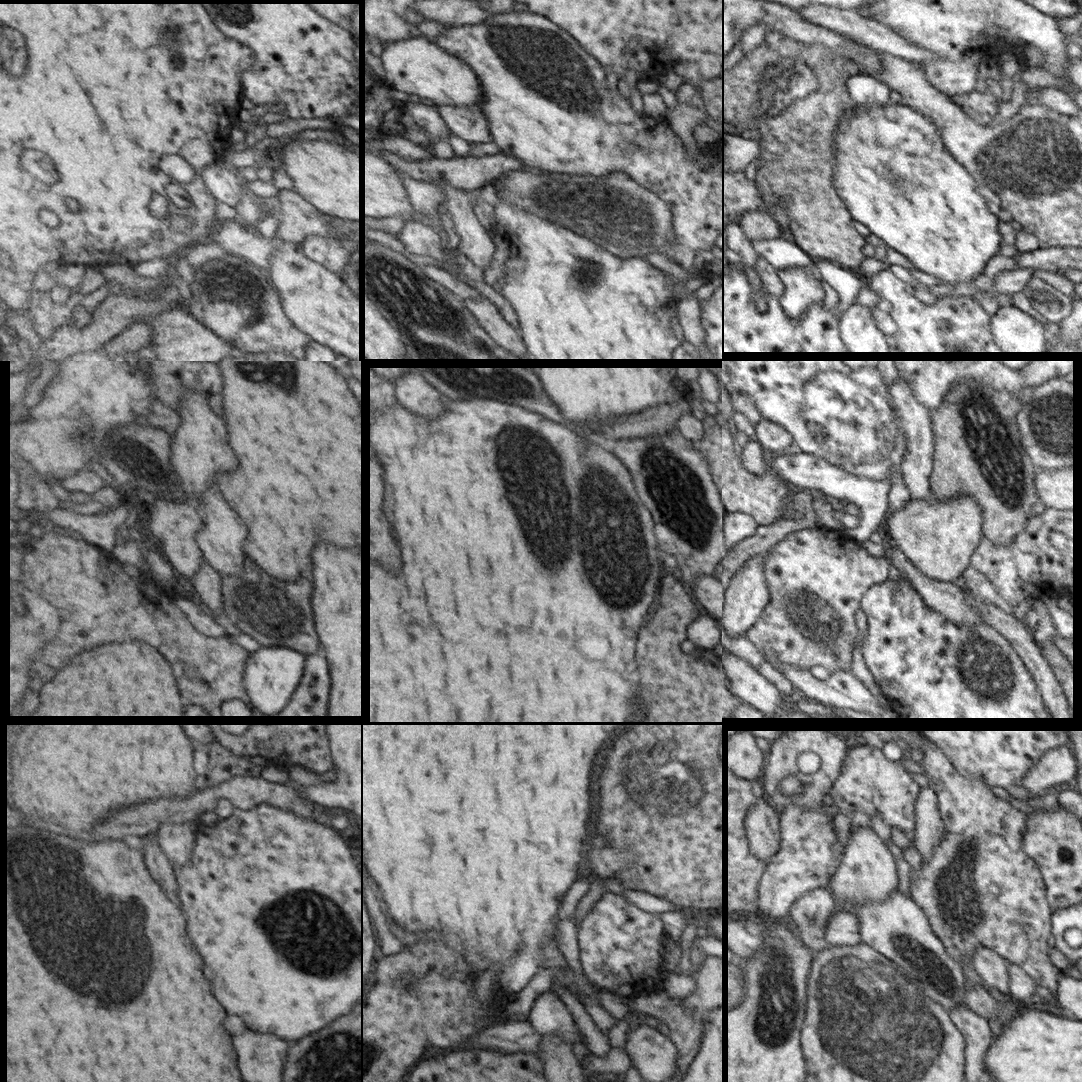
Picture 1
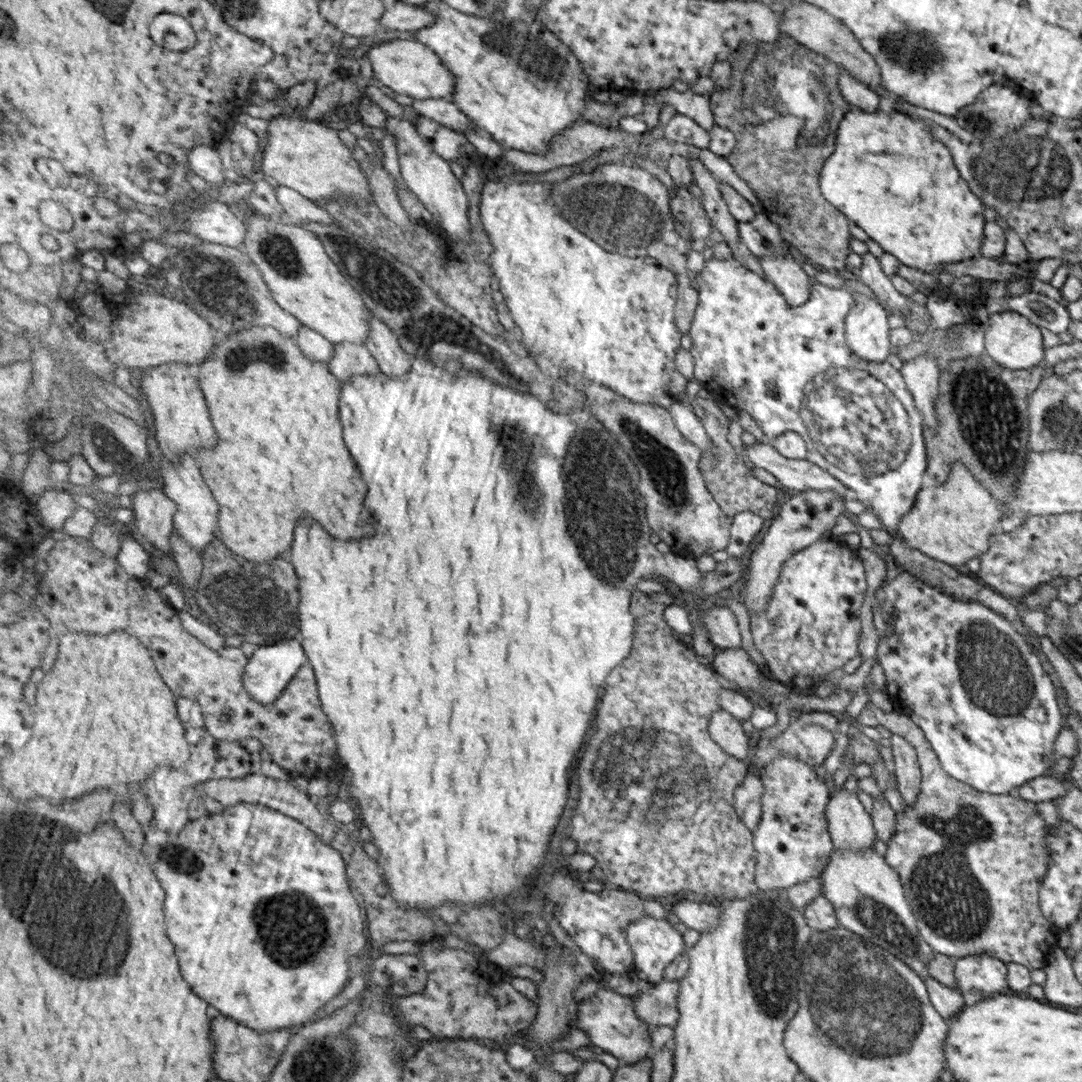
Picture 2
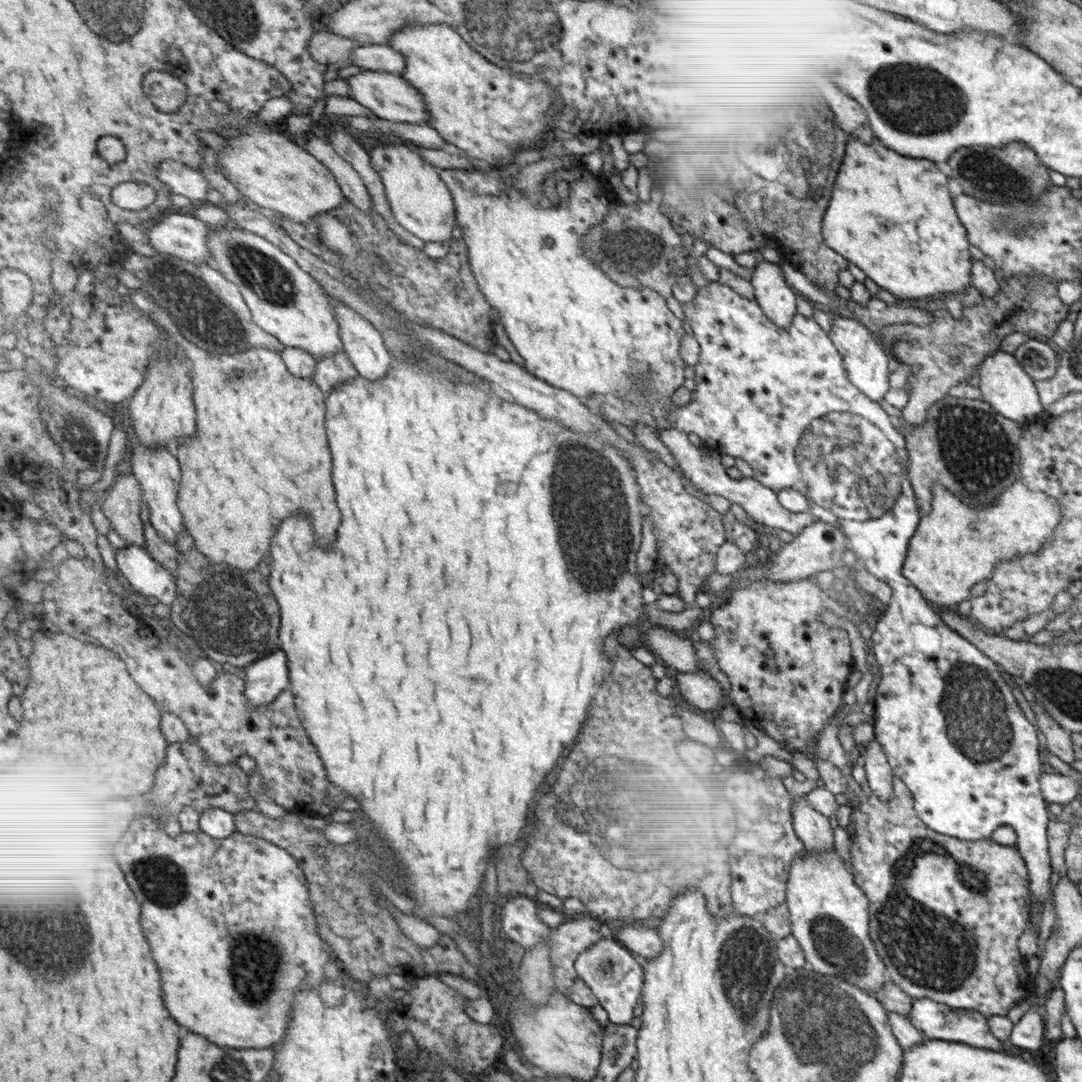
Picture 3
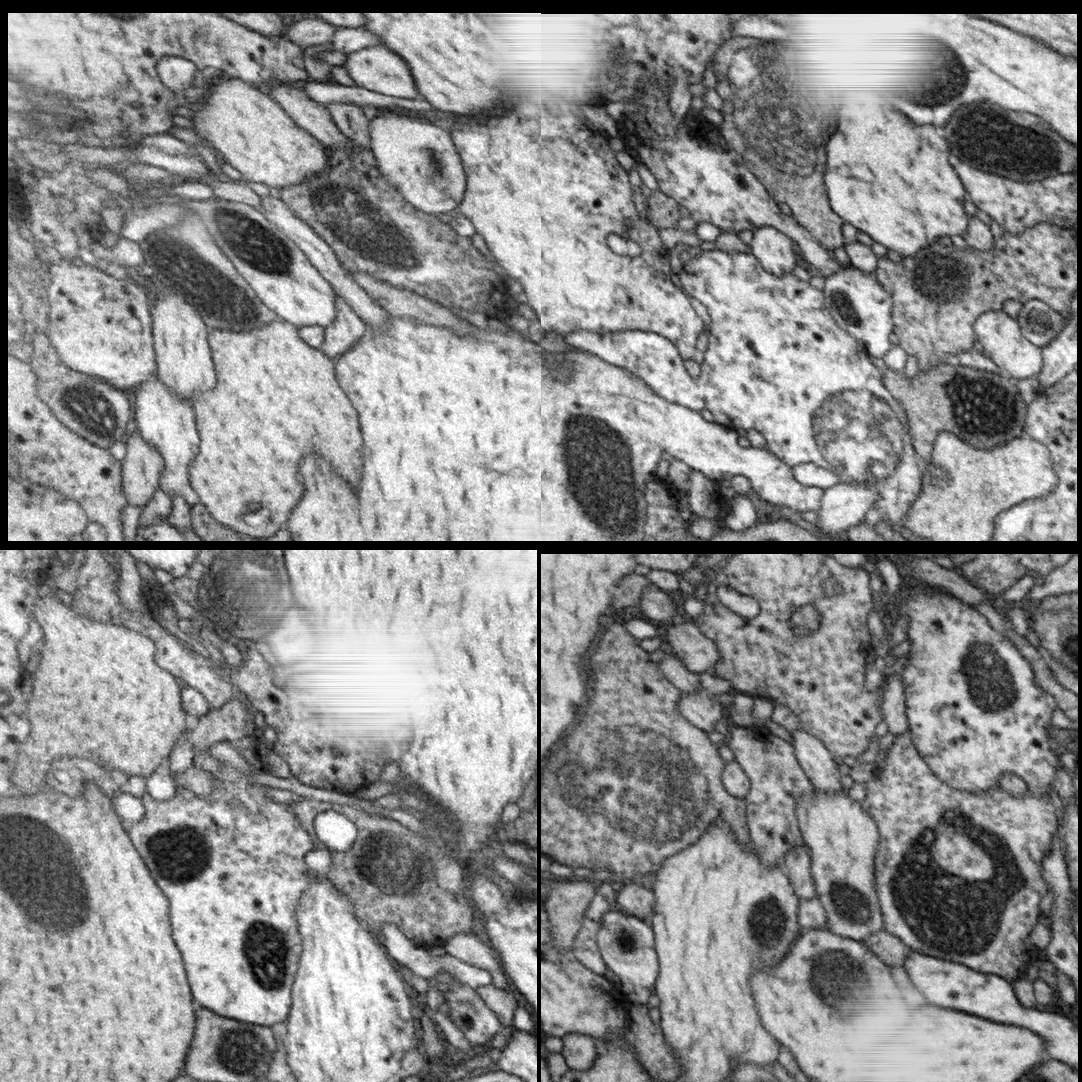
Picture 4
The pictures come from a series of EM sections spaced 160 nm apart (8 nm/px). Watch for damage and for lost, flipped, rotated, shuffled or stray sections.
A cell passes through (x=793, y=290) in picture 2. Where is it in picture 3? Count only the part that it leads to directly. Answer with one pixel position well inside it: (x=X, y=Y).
(x=778, y=300)

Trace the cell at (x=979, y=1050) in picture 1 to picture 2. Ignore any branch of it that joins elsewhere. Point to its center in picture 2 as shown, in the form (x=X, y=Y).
(x=948, y=1002)

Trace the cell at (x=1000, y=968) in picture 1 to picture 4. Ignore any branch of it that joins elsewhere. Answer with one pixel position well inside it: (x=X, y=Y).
(x=945, y=984)

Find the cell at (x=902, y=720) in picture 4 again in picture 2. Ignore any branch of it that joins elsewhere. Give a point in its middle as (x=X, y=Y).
(x=907, y=775)

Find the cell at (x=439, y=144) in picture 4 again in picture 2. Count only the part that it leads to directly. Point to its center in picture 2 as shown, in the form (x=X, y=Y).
(x=431, y=179)

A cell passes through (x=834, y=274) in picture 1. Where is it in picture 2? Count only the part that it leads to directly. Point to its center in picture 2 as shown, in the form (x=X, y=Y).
(x=788, y=367)

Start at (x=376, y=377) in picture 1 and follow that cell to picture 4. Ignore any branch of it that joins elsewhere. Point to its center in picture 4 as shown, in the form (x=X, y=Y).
(x=345, y=334)

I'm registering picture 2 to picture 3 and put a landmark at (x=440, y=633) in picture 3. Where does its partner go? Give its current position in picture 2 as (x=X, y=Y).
(x=455, y=599)

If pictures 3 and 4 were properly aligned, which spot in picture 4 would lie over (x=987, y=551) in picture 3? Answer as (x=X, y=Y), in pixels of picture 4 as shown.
(x=994, y=517)

